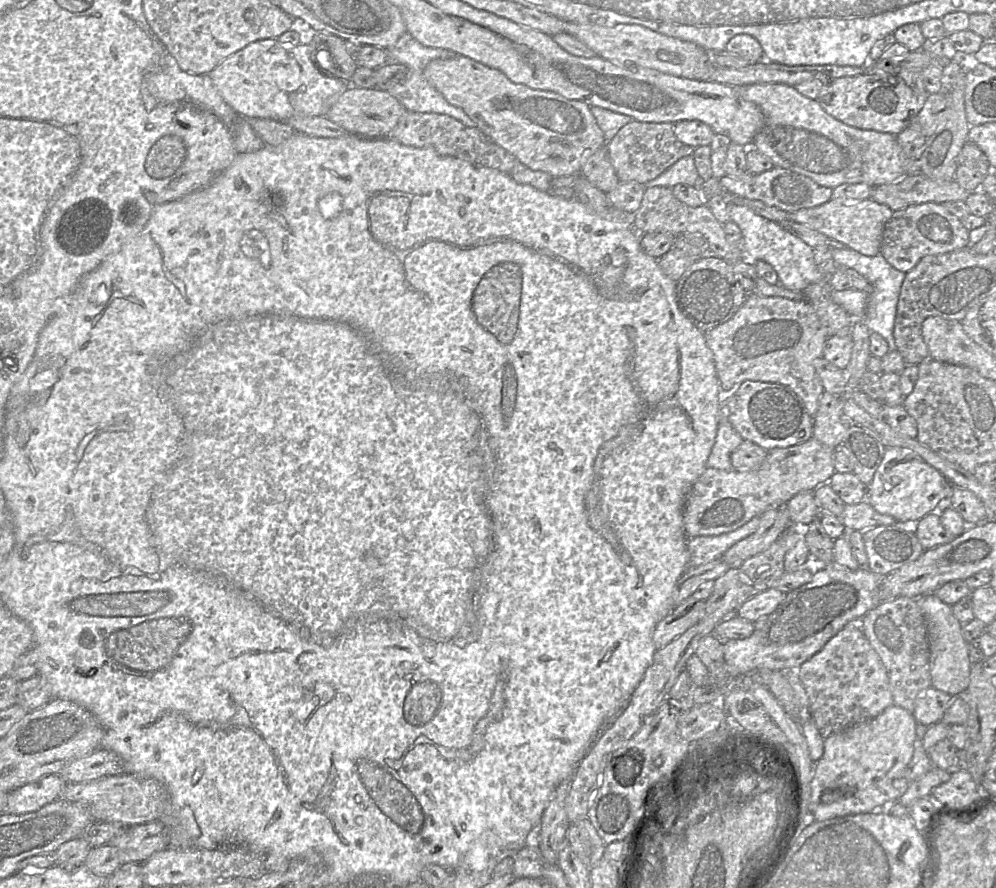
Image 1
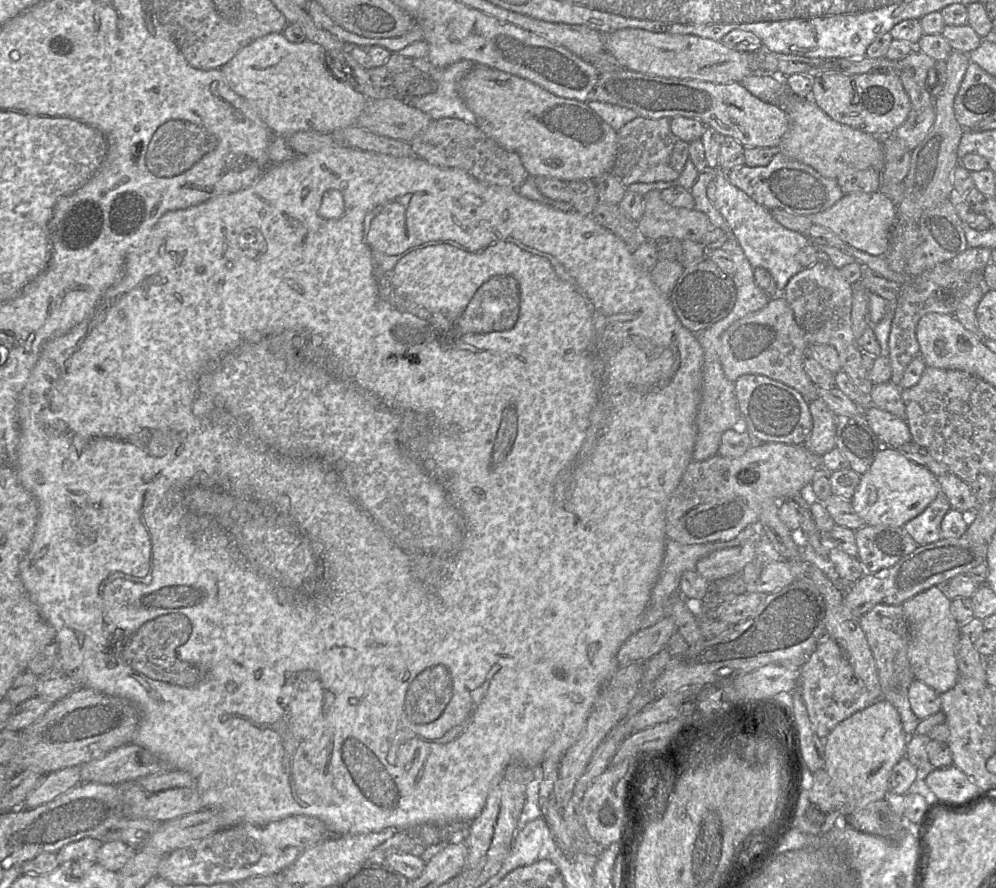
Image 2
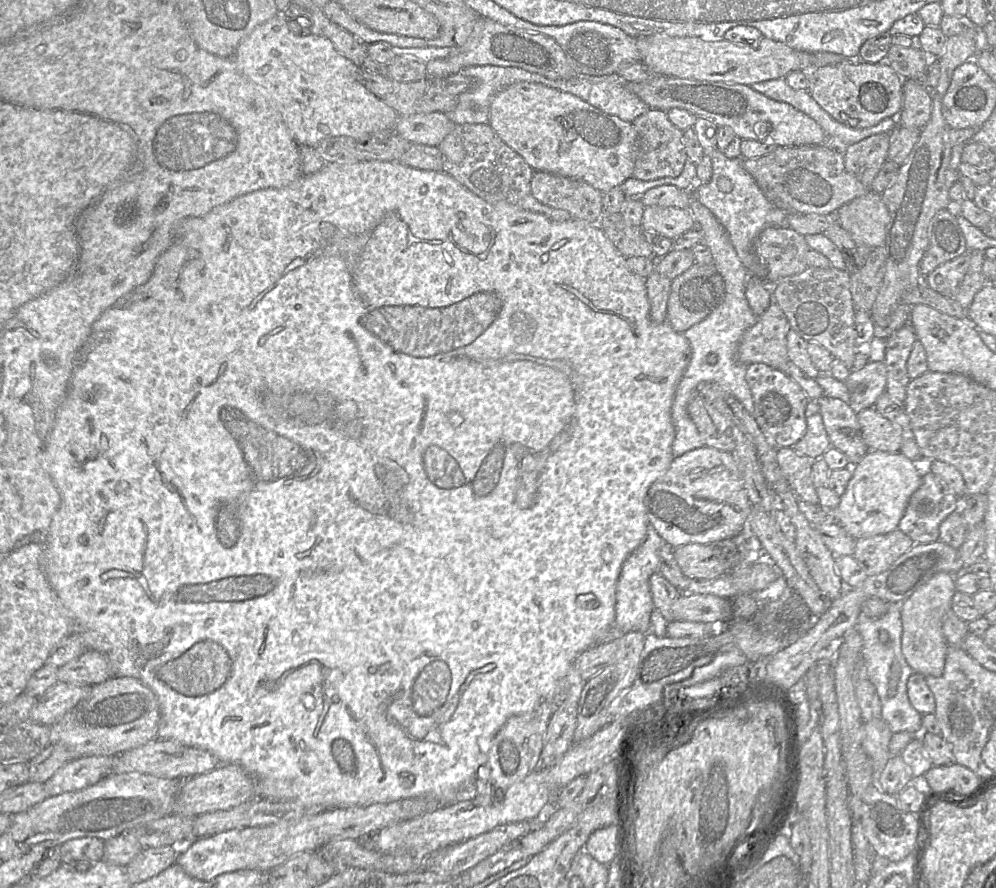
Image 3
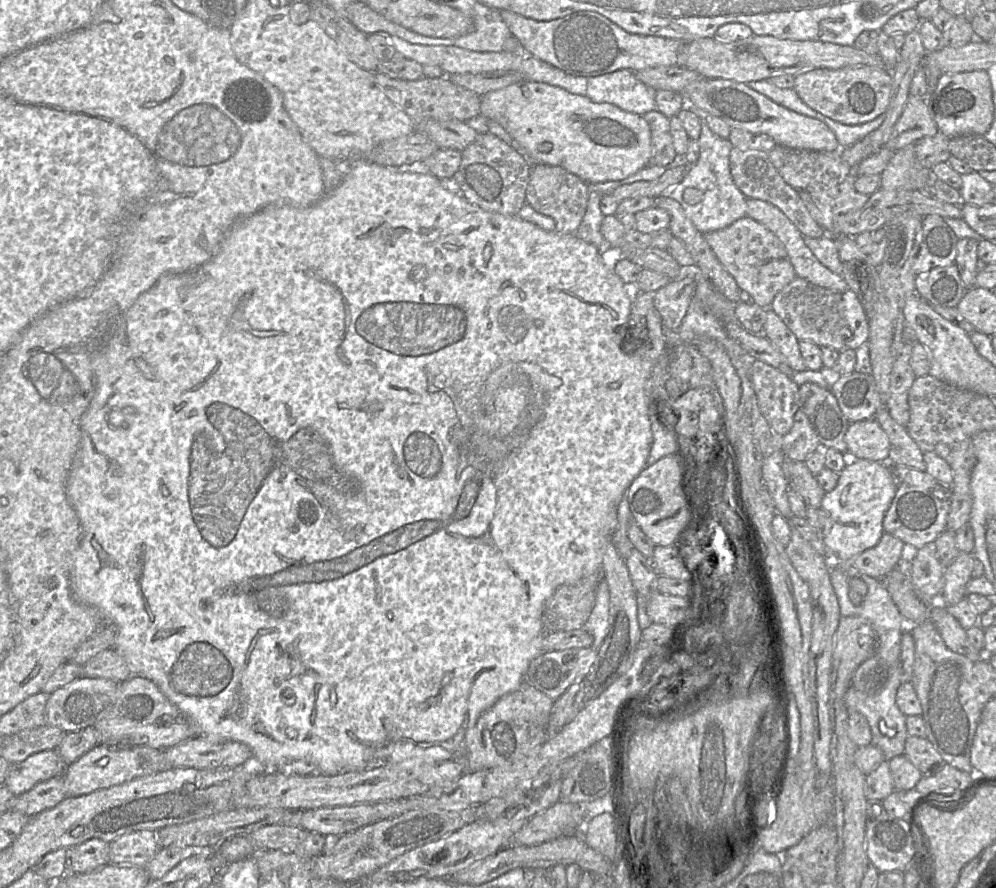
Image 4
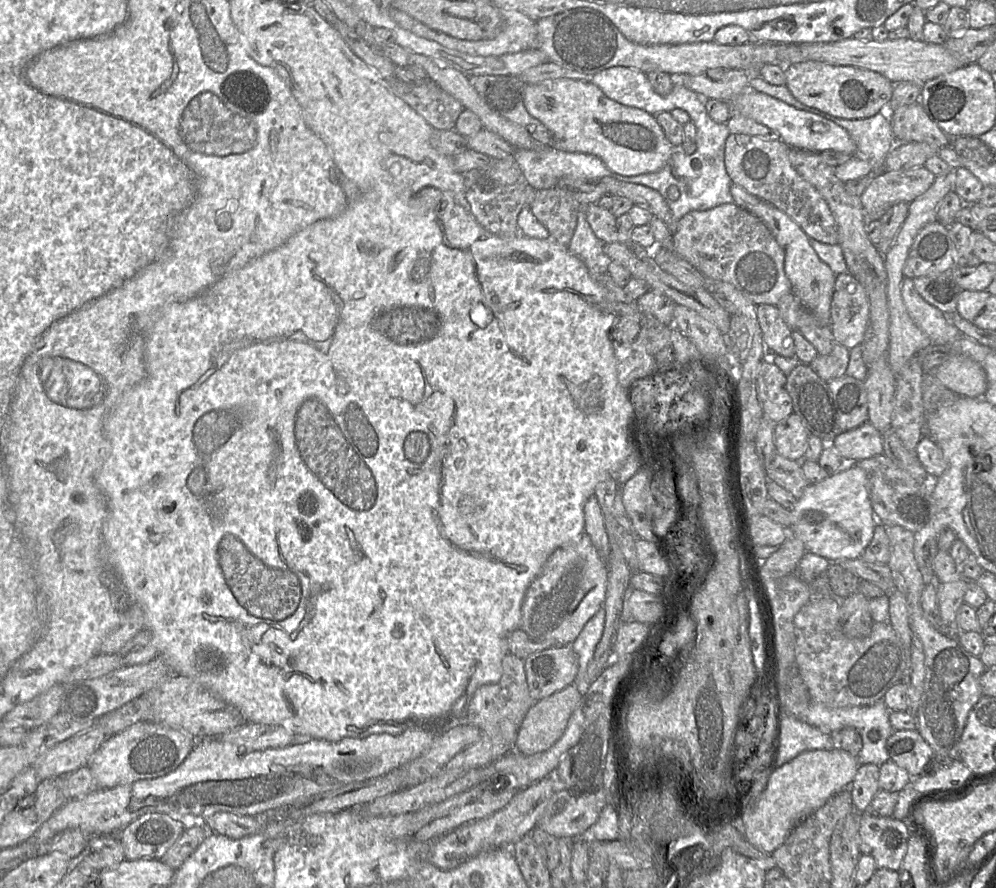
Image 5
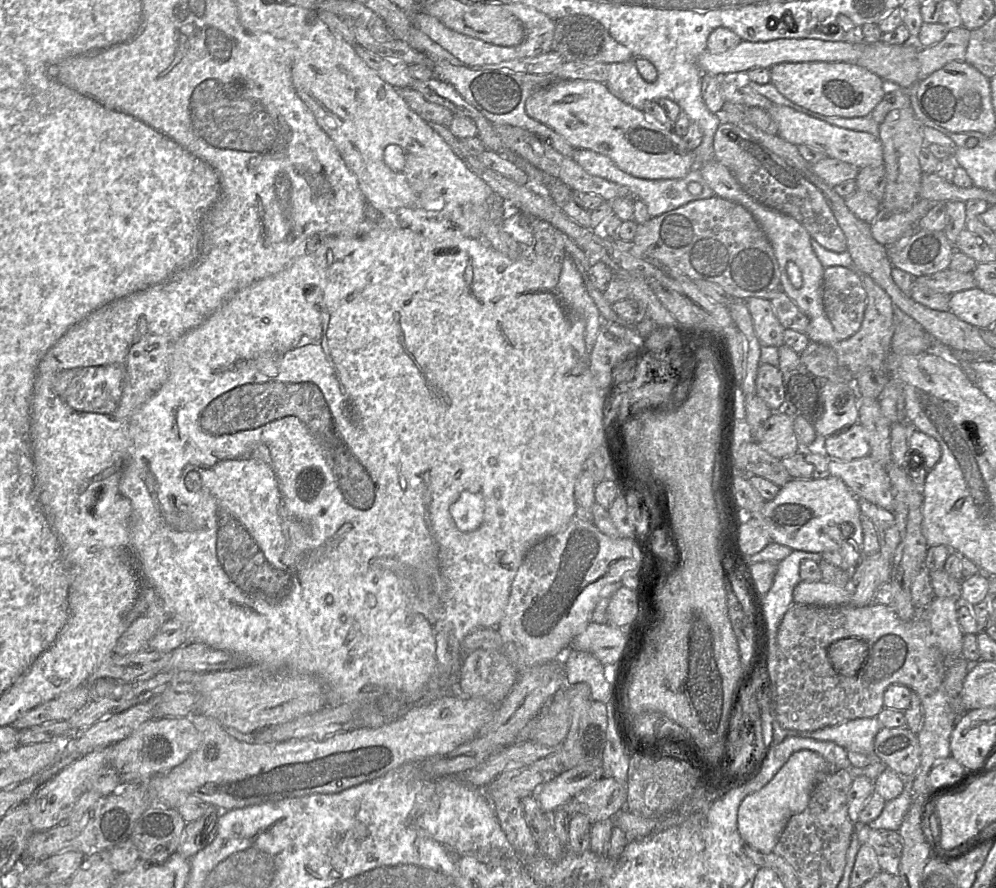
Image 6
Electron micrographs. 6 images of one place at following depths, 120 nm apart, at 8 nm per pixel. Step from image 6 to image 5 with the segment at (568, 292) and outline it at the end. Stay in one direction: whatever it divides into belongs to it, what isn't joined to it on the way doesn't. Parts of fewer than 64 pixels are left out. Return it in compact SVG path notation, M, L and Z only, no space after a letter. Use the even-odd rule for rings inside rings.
M580 207L580 210L578 212L578 218L577 218L577 225L575 228L575 231L573 233L573 236L570 240L570 243L568 245L568 250L577 256L588 268L590 275L597 281L598 277L600 275L603 275L605 273L599 272L598 267L598 258L601 254L603 254L603 243L601 240L599 240L594 232L592 231L589 223L587 222L586 213L585 210L582 207Z

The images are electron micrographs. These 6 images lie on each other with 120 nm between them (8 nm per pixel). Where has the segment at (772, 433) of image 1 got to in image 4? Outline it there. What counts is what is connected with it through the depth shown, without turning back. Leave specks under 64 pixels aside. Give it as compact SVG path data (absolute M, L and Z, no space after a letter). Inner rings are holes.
M759 360L751 366L751 381L761 413L772 431L778 437L784 436L791 430L795 413L800 409L799 385L778 369Z

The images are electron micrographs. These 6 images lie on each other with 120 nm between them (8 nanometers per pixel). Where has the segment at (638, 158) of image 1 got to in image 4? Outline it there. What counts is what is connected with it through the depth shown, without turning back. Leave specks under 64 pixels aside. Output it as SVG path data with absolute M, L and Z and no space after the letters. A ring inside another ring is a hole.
M653 110L642 115L650 127L652 154L650 166L667 166L677 155L672 135L670 133L669 118L659 110Z

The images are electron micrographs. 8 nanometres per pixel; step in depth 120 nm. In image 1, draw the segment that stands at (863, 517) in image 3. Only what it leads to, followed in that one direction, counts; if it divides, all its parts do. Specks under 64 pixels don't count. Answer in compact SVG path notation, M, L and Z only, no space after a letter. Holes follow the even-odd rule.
M901 447L886 448L873 480L866 489L866 501L881 514L911 525L929 513L938 511L942 500L949 498L954 486L914 451Z

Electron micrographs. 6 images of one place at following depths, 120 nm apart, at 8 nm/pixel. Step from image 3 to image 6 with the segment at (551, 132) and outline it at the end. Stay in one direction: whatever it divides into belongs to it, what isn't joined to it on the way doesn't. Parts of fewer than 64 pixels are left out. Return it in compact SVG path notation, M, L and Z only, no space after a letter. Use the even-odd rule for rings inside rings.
M557 80L533 93L526 100L525 109L528 116L553 129L573 148L602 154L634 177L680 179L694 168L694 151L686 148L682 137L642 110L623 102L605 83Z

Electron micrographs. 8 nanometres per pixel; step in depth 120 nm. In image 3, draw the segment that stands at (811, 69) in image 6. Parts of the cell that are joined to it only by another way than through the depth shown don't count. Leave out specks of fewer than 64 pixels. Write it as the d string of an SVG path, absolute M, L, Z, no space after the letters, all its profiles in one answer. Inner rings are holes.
M844 61L814 68L809 73L808 92L818 105L839 123L863 129L886 118L897 118L903 107L903 82L886 62Z

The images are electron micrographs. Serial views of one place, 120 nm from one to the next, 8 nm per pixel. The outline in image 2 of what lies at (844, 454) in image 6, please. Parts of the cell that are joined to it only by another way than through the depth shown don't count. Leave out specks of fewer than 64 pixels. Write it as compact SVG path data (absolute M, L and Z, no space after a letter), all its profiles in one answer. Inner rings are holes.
M872 405L863 408L863 413L883 446L899 448L912 441L906 421Z

